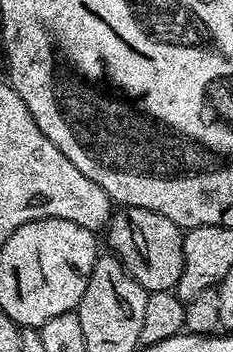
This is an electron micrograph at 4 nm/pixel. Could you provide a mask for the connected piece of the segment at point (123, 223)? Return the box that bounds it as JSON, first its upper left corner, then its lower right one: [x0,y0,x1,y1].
[104,207,184,293]

